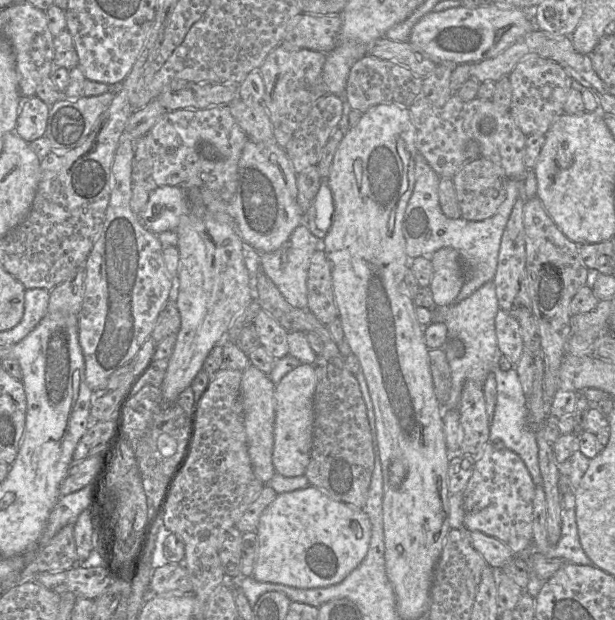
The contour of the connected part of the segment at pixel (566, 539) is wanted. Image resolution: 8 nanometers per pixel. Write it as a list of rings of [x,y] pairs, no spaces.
[[[575,509],[562,510],[561,537],[558,543],[546,549],[535,548],[534,551],[547,558],[557,558],[578,565],[593,565],[580,544]]]

